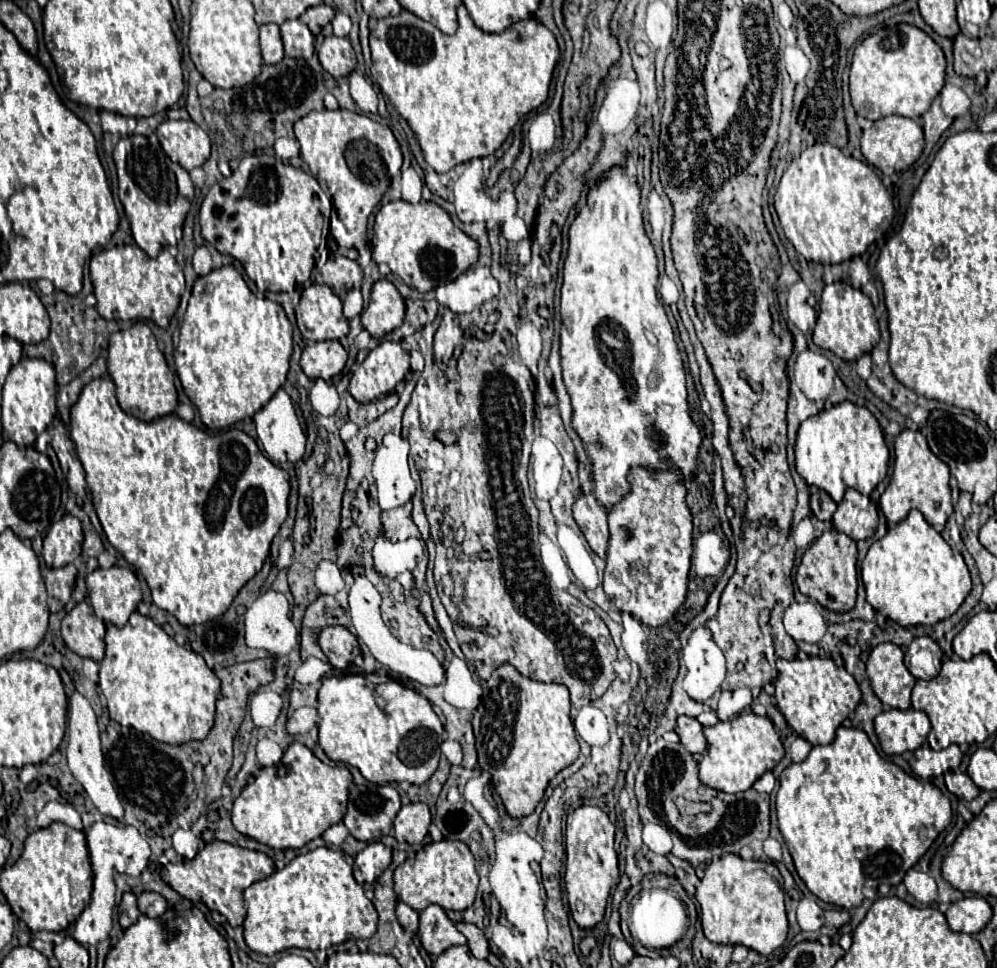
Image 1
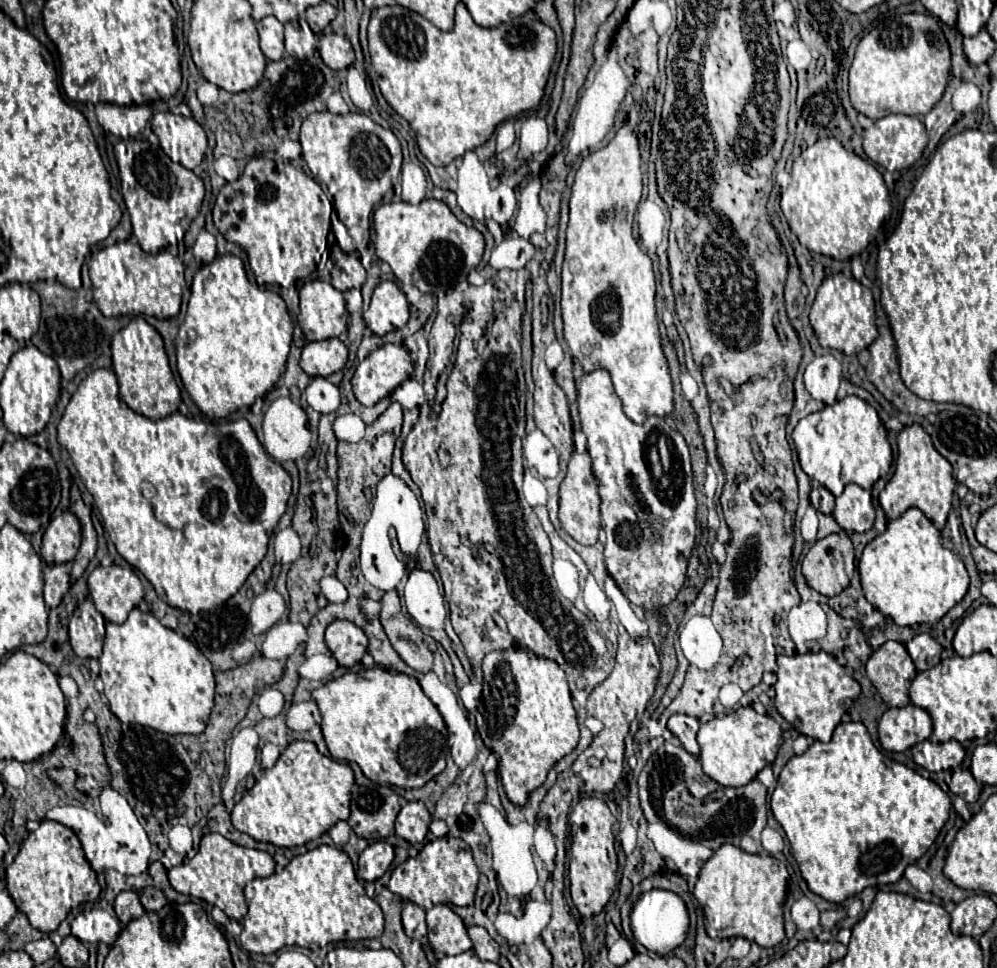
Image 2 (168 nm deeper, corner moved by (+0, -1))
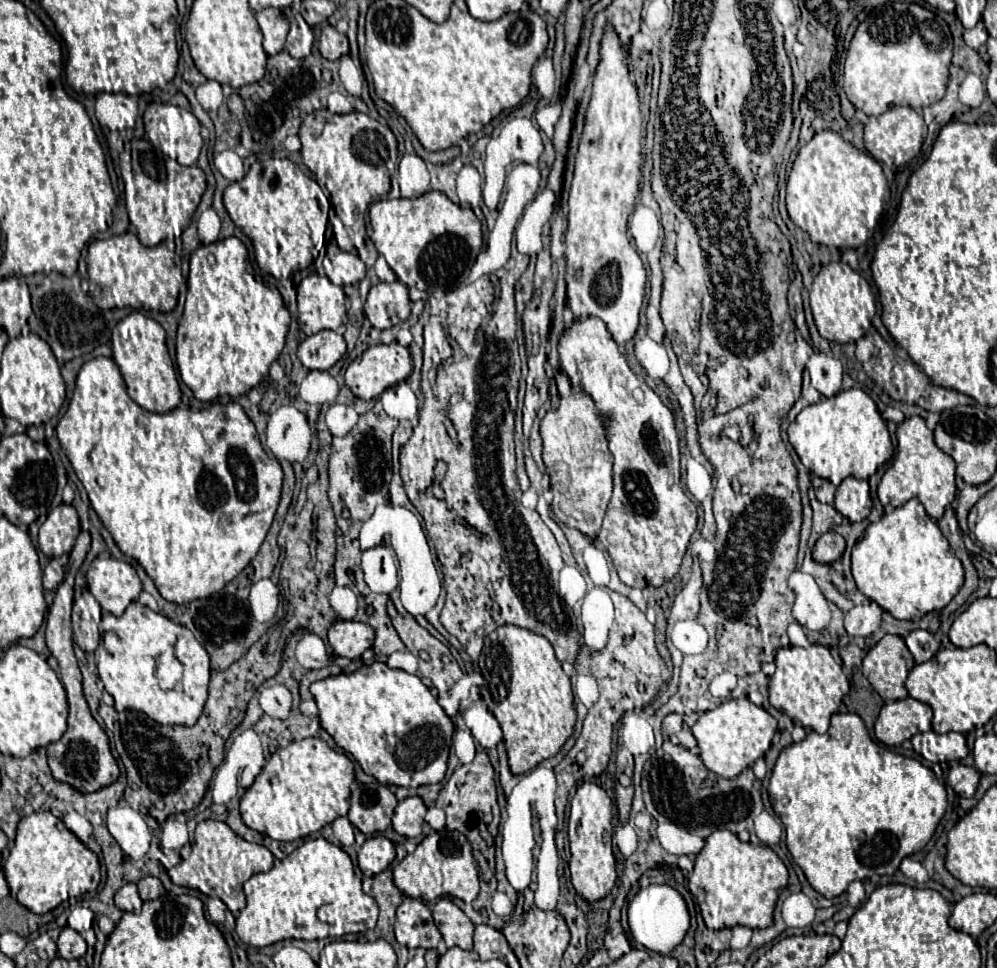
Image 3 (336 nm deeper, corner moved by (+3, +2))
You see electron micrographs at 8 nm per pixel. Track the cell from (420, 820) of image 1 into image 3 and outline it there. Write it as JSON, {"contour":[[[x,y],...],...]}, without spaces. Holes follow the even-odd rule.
{"contour":[[[407,797],[399,801],[393,815],[393,829],[403,837],[417,837],[421,835],[423,819],[425,819],[425,803],[421,797]]]}

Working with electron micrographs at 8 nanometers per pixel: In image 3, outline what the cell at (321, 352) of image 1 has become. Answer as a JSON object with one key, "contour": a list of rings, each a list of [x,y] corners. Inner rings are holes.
{"contour":[[[329,329],[307,337],[297,349],[299,361],[308,370],[327,371],[343,355],[345,355],[345,339]]]}

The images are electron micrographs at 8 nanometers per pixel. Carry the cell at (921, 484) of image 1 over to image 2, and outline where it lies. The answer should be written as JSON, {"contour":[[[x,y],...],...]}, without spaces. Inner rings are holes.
{"contour":[[[918,424],[906,426],[898,434],[898,460],[896,460],[894,476],[880,492],[880,506],[886,512],[886,518],[890,520],[900,518],[908,508],[916,506],[926,514],[926,518],[938,530],[942,530],[946,524],[948,512],[952,508],[954,486],[956,486],[956,478],[952,476],[952,466],[944,456],[936,452],[928,432]]]}

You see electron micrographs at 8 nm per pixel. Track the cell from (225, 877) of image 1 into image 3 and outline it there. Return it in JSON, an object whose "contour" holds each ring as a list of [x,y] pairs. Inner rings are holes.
{"contour":[[[205,819],[197,823],[191,855],[183,859],[179,865],[175,865],[173,869],[169,869],[169,877],[175,885],[197,889],[209,897],[219,897],[229,907],[229,911],[237,917],[237,913],[245,907],[243,883],[251,875],[269,871],[271,867],[273,867],[273,855],[267,847],[245,841],[223,821]]]}

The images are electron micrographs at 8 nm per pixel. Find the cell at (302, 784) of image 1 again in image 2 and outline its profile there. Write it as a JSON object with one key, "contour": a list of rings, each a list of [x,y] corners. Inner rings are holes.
{"contour":[[[296,740],[282,752],[282,756],[274,764],[274,768],[266,770],[264,776],[260,780],[256,780],[252,790],[246,790],[242,800],[232,810],[232,824],[236,830],[252,836],[258,842],[270,842],[280,848],[302,846],[310,840],[320,838],[338,820],[348,820],[352,784],[354,784],[354,772],[346,762],[338,762],[328,756],[322,756],[316,750],[314,742]]]}

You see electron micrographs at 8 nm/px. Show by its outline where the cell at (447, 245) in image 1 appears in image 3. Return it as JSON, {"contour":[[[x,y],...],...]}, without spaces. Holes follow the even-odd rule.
{"contour":[[[429,191],[415,199],[381,199],[371,205],[369,221],[377,251],[407,287],[421,291],[463,283],[483,247],[481,223],[475,213],[459,207],[441,191]]]}

